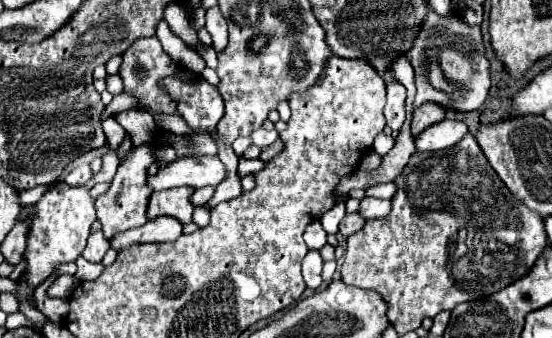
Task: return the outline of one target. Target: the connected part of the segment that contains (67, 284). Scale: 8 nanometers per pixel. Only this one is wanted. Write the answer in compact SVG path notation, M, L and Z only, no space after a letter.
M61 274L55 284L49 288L49 296L55 296L55 298L69 298L73 288L77 288L77 278L75 276L69 276L69 274Z

